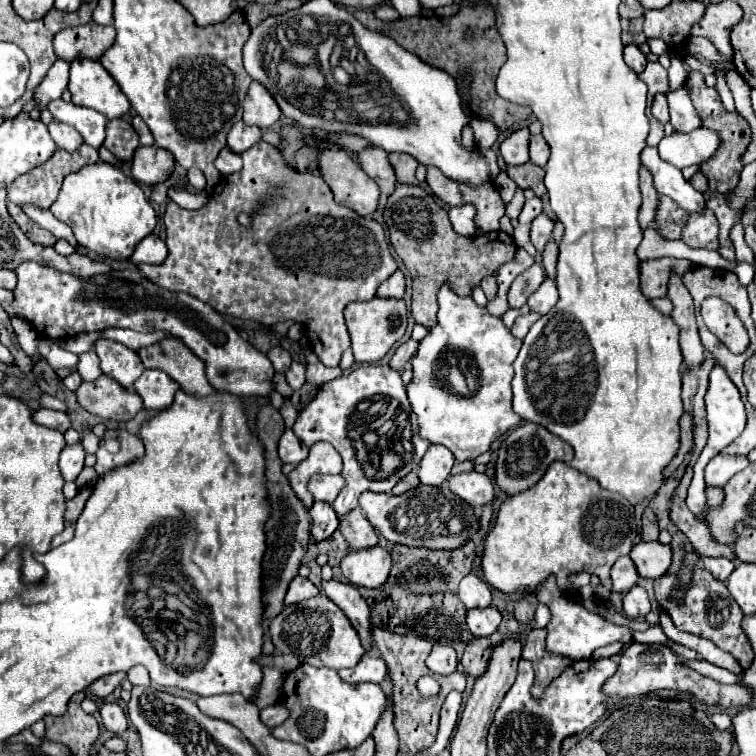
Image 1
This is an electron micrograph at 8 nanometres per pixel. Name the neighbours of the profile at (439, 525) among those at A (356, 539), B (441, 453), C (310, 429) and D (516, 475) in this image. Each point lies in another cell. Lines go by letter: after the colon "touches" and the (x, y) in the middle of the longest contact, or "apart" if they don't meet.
A: touches (368, 520)
B: touches (433, 485)
C: touches (370, 491)
D: apart

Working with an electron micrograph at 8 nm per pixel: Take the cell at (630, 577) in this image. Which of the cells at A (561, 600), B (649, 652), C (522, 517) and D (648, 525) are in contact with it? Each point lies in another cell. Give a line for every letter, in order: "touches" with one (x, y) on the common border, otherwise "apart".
A: apart
B: apart
C: touches (611, 568)
D: apart

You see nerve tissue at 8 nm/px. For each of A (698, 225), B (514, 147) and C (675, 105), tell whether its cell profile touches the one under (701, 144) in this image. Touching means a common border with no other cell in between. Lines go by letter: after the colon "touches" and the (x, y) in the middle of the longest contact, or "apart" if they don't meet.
A: apart
B: apart
C: touches (689, 130)

